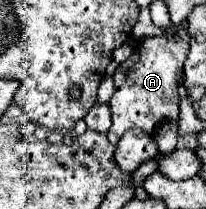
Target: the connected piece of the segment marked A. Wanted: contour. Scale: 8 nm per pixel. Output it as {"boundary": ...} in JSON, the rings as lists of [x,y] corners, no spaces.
{"boundary":[[[188,23],[172,25],[162,35],[144,37],[132,51],[132,55],[118,65],[114,73],[114,97],[110,99],[112,127],[108,129],[108,141],[118,143],[126,129],[138,127],[152,135],[154,127],[164,119],[178,119],[178,85],[182,79],[182,65],[190,51]]]}

